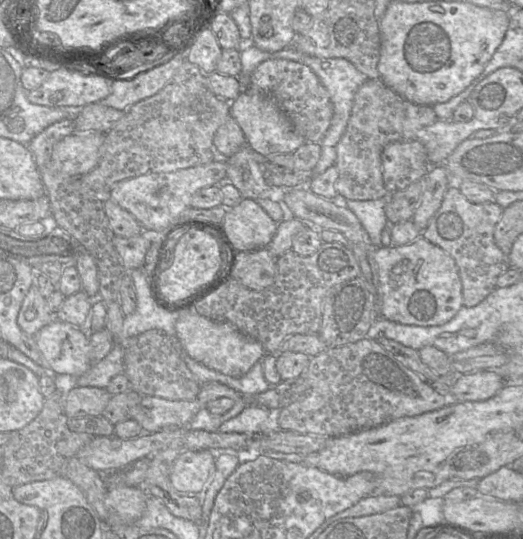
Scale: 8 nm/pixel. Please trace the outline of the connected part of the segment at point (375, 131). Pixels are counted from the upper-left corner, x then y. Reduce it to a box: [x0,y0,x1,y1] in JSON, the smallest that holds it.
[335,78,437,200]

